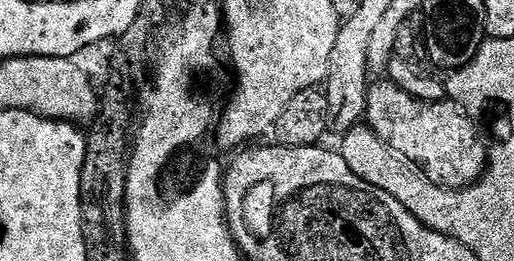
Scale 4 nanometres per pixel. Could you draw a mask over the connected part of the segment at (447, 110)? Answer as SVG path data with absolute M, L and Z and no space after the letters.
M389 79L376 81L379 82L376 85L374 82L368 88L365 98L365 125L367 121L366 128L374 133L377 139L381 139L381 143L386 145L392 154L410 163L434 185L440 185L443 189L464 189L475 184L483 176L489 160L489 145L479 138L479 133L475 130L476 122L472 118L443 101L415 101L413 95L401 91Z

